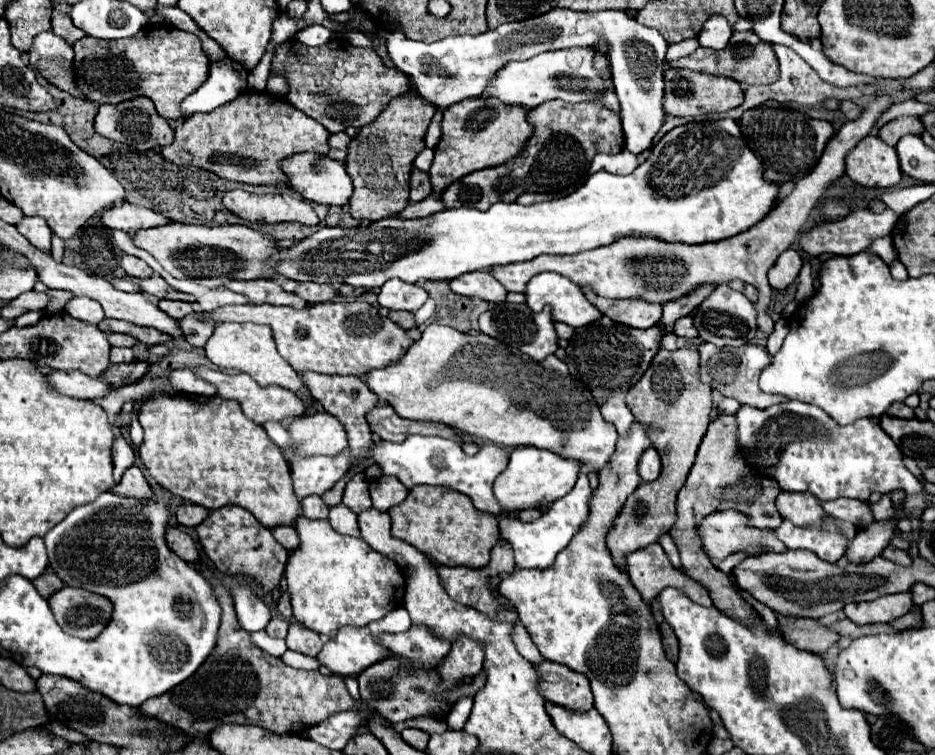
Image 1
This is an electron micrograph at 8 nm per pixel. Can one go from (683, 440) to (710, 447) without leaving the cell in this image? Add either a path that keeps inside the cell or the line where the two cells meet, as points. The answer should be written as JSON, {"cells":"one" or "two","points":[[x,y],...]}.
{"cells":"two","points":[[676,521],[677,495],[685,484],[691,467],[694,465],[699,445],[714,415]]}

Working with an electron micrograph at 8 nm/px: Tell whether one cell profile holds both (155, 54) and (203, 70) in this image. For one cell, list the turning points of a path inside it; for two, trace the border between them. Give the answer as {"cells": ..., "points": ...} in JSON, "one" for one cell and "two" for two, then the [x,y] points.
{"cells":"one","points":[[163,65],[182,65]]}

